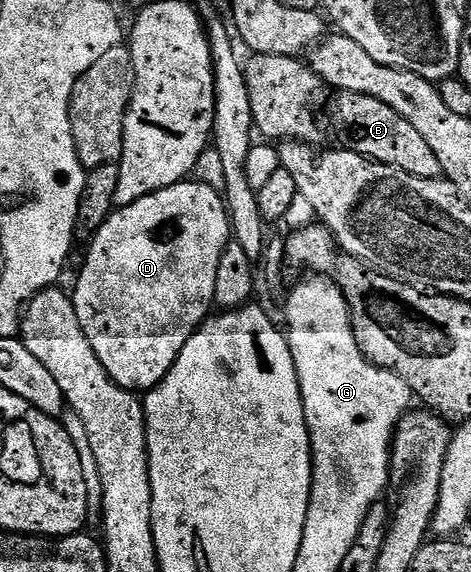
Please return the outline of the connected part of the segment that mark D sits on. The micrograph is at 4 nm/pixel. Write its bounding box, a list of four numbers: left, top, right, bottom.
[71,181,231,392]

